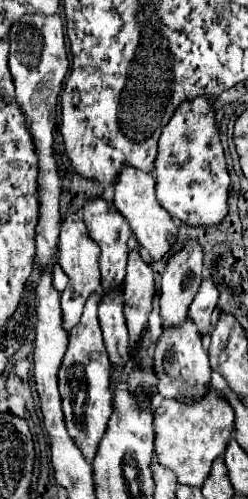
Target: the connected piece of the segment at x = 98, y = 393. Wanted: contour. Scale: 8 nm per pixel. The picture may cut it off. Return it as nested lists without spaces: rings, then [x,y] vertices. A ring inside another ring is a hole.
[[[93,293],[85,303],[81,321],[69,331],[69,349],[59,369],[59,391],[63,399],[65,425],[67,425],[71,439],[85,455],[87,463],[95,459],[99,439],[103,437],[103,431],[107,429],[107,421],[113,411],[111,361],[109,361],[107,349],[103,345],[103,337],[99,331],[97,303],[99,303],[99,293]]]

